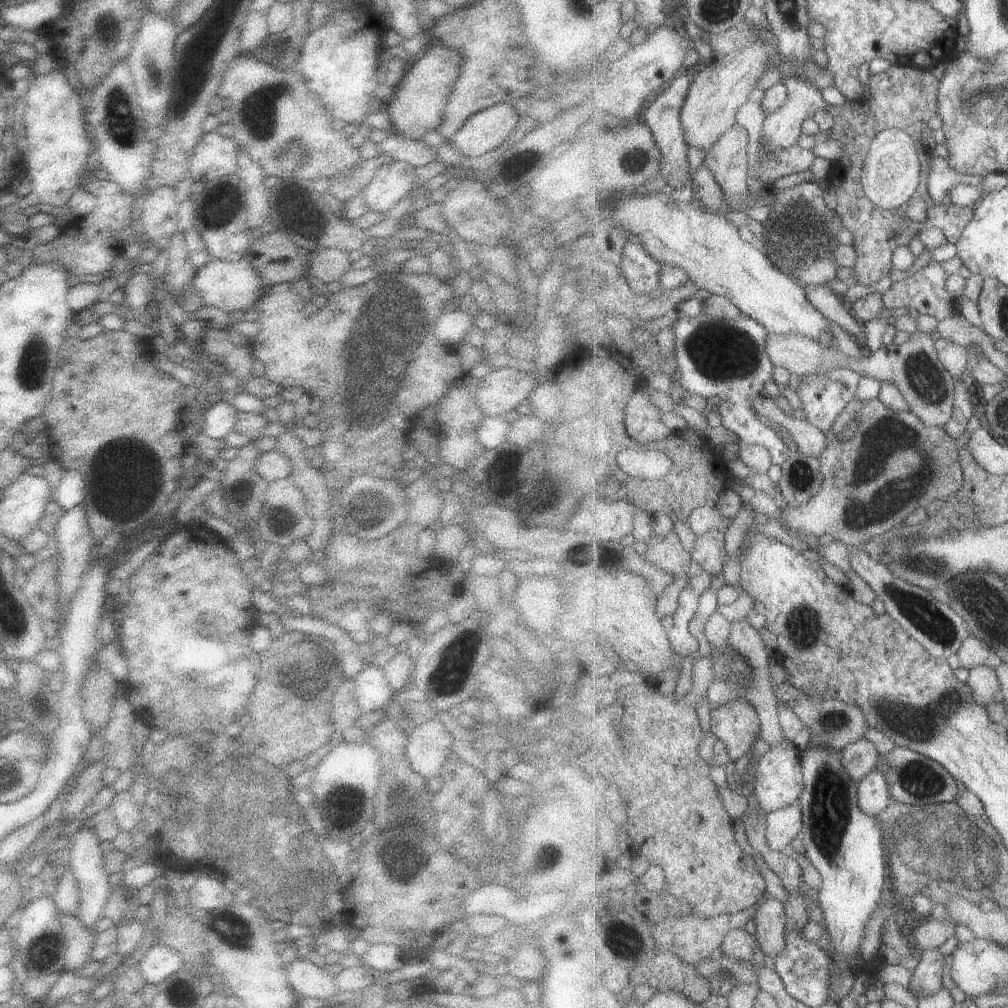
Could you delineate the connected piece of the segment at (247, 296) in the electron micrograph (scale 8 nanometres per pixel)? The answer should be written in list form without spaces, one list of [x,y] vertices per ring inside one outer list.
[[[242,258],[236,262],[228,262],[224,259],[212,259],[196,272],[196,278],[192,281],[194,290],[202,296],[206,306],[214,306],[228,313],[245,311],[251,313],[256,307],[268,287],[264,286],[258,270],[250,264],[248,258]]]

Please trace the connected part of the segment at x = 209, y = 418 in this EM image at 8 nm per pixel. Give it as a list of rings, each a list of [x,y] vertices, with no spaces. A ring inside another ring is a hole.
[[[219,397],[210,400],[199,415],[205,422],[203,431],[206,436],[222,440],[235,431],[238,411],[236,407]]]

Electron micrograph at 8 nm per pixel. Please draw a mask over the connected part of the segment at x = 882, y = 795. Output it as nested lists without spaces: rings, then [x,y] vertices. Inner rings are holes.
[[[874,769],[862,782],[860,782],[860,808],[863,808],[866,811],[866,814],[872,814],[872,816],[878,816],[882,814],[888,806],[890,806],[891,800],[891,790],[888,788],[889,782],[888,778],[880,772],[878,769]]]

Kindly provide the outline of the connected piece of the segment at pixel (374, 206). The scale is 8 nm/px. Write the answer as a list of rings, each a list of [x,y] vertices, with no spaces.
[[[386,161],[362,194],[366,209],[372,212],[393,212],[417,181],[416,167],[406,161]]]

